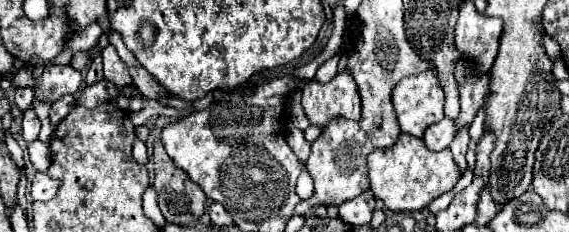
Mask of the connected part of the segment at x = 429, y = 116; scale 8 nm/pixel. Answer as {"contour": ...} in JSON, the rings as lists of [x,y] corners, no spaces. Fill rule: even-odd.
{"contour":[[[425,71],[421,75],[405,77],[395,89],[393,89],[393,107],[397,111],[399,127],[403,133],[409,133],[413,137],[423,137],[423,131],[431,125],[441,121],[443,115],[443,87],[439,83],[439,75],[435,71]]]}

